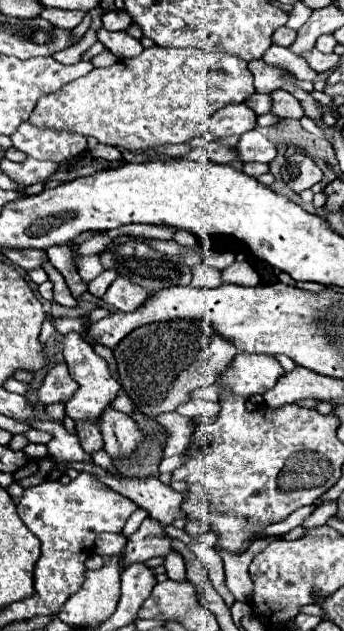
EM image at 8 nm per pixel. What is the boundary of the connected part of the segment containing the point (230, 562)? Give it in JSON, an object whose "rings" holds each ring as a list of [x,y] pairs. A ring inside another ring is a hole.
{"rings":[[[262,537],[254,541],[244,555],[234,555],[230,551],[218,551],[222,561],[224,561],[224,571],[226,571],[226,587],[232,591],[236,601],[250,601],[252,595],[252,579],[248,573],[248,565],[252,563],[252,557],[260,553],[270,541],[278,537]]]}

